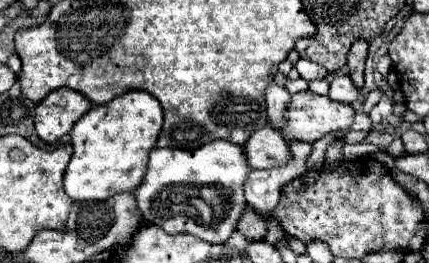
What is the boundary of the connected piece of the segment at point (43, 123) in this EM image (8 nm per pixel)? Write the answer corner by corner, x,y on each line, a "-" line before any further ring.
69,88
51,92
37,104
35,130
43,142
57,142
63,134
71,132
75,122
91,108
91,102

